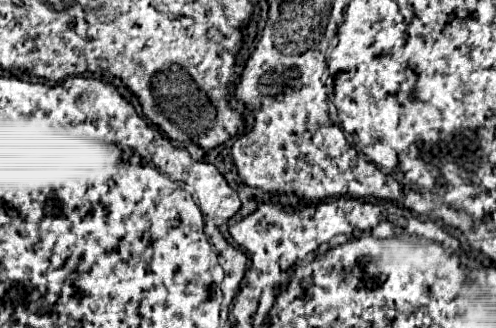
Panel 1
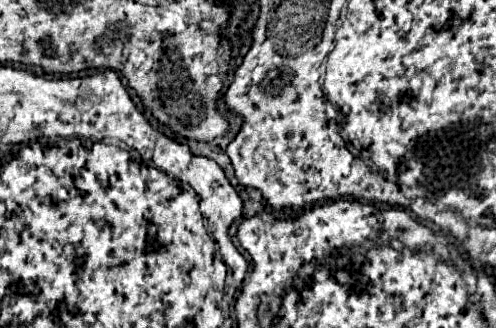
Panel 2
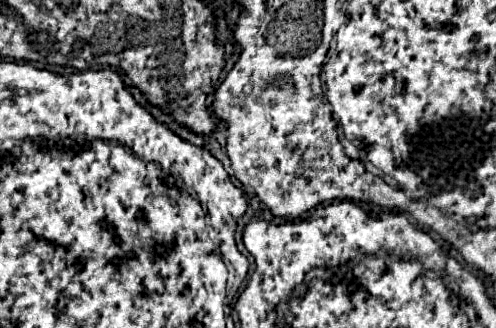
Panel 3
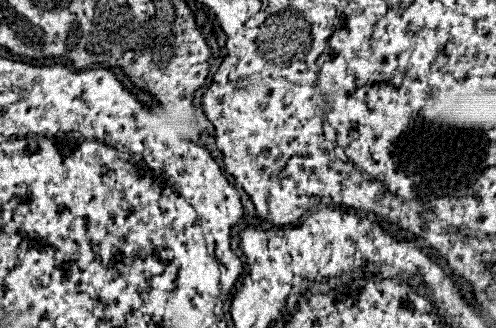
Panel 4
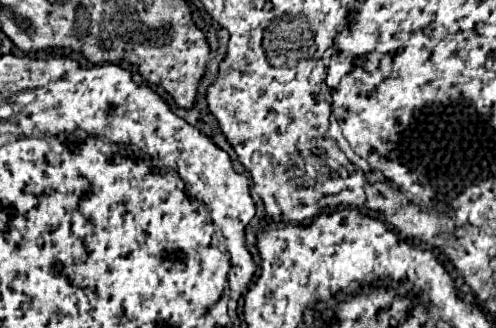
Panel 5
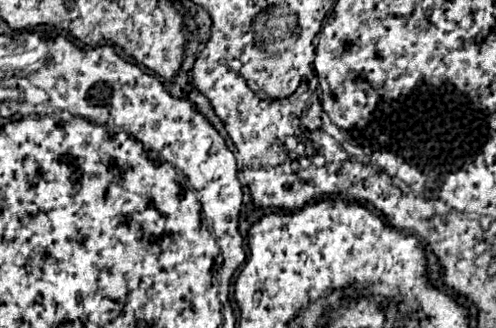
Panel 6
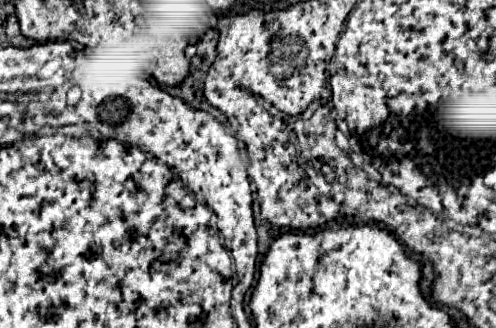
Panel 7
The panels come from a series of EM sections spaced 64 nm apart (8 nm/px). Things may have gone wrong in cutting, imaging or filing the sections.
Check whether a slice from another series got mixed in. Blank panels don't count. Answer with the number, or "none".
none

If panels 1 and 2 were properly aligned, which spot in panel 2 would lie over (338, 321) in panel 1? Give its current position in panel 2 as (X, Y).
(338, 321)

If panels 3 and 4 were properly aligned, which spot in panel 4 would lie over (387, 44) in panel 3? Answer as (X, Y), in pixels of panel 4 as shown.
(381, 48)

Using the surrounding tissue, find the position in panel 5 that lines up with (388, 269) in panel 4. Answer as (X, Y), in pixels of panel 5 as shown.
(397, 265)

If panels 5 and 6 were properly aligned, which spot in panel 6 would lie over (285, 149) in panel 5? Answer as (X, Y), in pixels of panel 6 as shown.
(273, 133)

